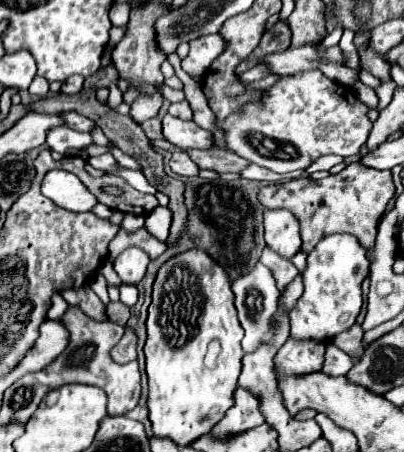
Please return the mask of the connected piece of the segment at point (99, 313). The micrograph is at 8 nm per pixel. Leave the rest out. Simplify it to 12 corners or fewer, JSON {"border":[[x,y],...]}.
{"border":[[66,289],[62,297],[96,321],[106,306],[92,289]]}

